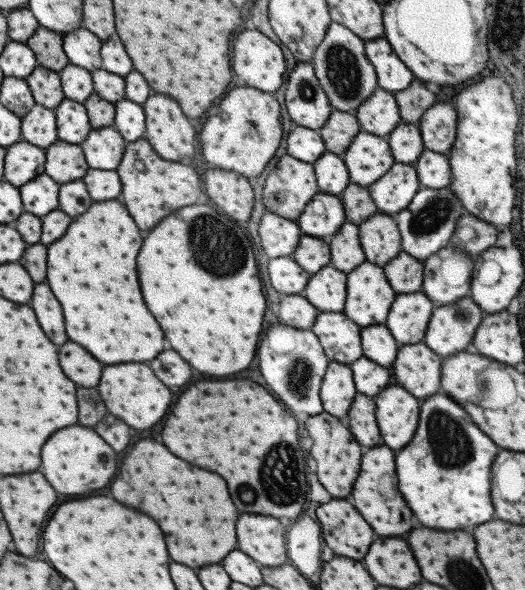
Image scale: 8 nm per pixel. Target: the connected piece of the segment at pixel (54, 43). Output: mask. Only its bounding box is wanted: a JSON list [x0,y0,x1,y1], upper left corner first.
[25,27,69,73]

